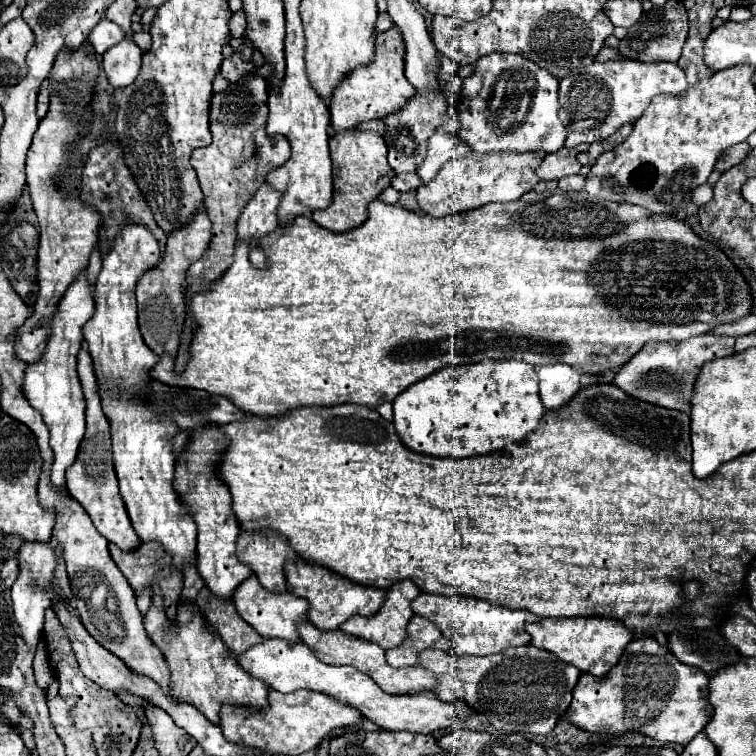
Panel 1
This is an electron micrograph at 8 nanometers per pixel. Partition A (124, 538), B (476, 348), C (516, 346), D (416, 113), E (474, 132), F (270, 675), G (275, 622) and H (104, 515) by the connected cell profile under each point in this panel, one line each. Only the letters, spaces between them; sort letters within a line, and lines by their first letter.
A H
B C
D
E
F
G

